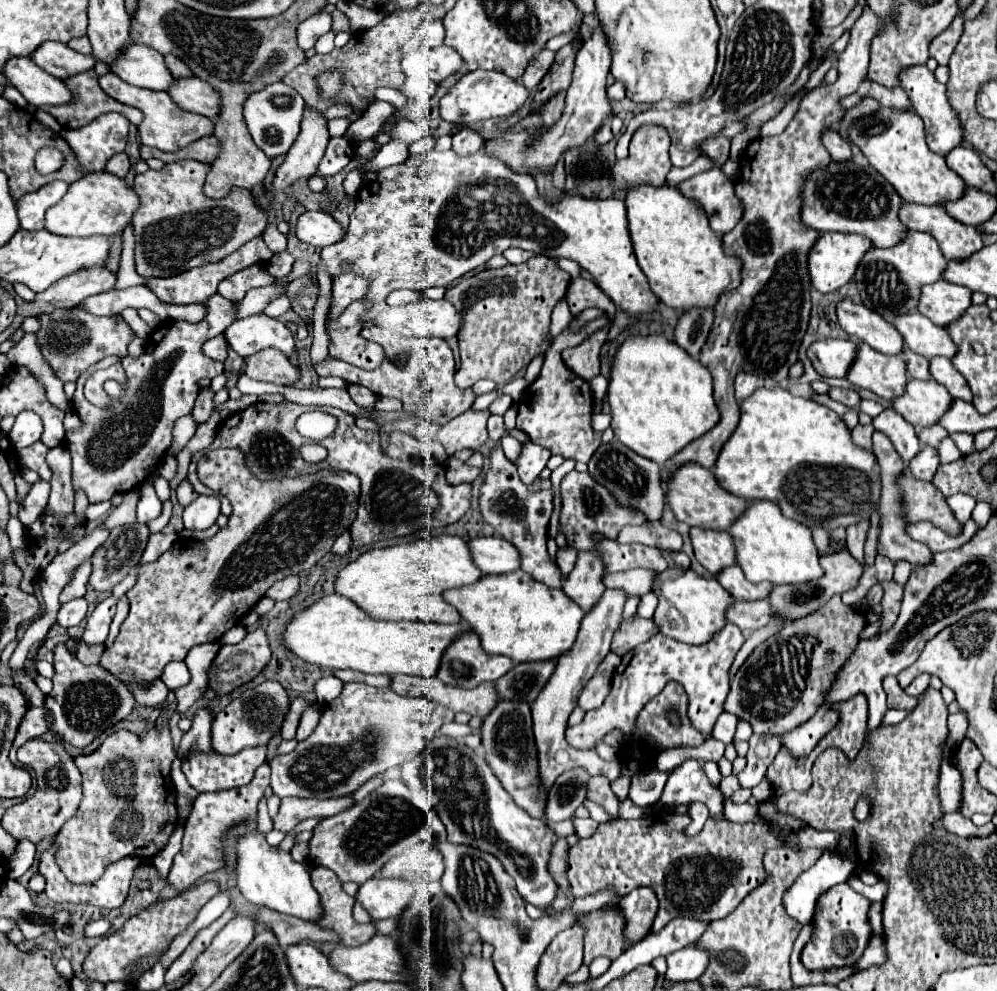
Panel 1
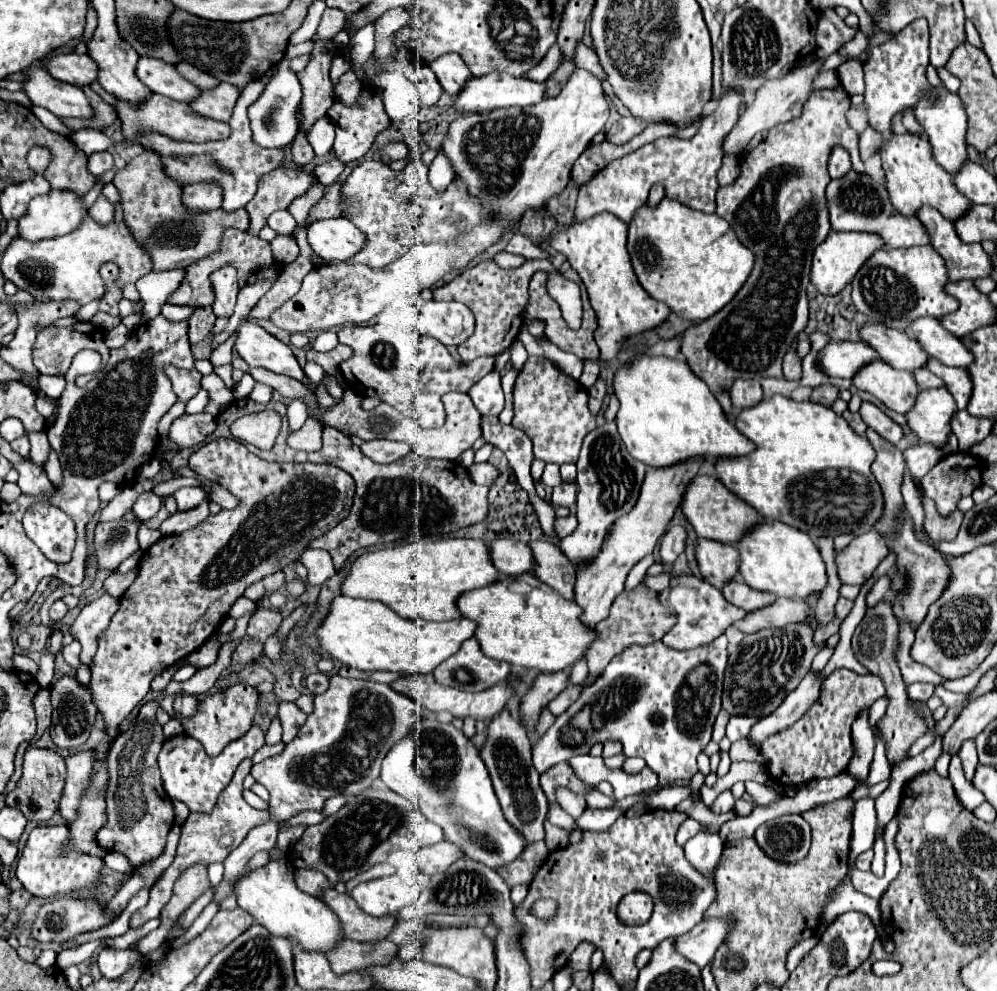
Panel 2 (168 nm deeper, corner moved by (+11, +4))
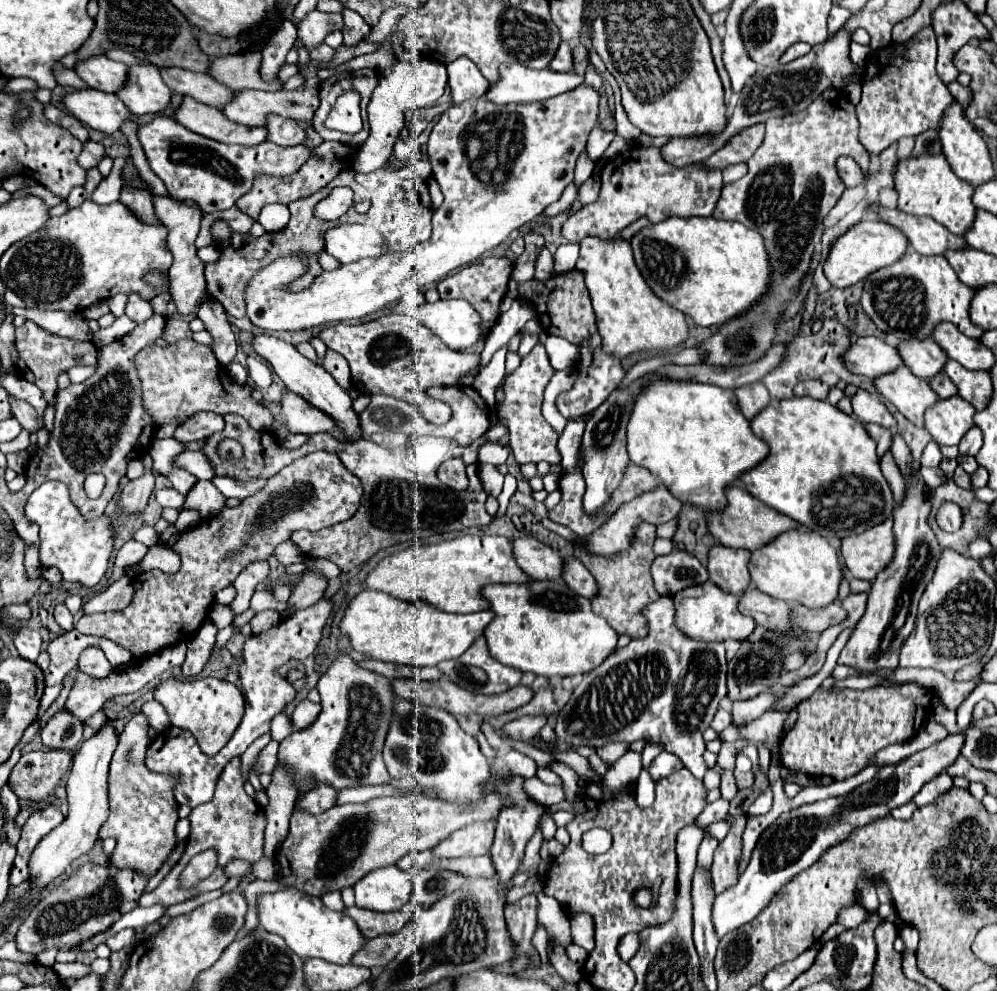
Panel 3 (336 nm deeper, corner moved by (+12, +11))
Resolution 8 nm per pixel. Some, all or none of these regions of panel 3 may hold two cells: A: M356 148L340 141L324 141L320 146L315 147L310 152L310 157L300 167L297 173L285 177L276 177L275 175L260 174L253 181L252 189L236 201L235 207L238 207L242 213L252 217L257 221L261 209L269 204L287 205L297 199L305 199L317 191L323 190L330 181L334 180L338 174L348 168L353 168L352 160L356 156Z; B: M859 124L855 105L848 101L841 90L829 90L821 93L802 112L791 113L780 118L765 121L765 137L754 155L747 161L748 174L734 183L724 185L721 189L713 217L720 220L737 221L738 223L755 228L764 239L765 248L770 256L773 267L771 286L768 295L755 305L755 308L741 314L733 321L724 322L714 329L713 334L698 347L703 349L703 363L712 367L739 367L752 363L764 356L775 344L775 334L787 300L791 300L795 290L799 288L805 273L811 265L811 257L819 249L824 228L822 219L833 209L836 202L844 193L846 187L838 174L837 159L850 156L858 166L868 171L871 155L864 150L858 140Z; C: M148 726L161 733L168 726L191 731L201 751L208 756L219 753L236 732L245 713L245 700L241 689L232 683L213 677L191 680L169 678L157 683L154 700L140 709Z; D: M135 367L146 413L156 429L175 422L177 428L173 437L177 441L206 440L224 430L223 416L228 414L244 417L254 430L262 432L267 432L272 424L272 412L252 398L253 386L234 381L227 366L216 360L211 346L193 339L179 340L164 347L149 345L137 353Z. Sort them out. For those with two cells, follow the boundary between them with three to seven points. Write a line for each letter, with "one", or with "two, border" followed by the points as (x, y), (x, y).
A: one
B: one
C: two, border (154, 700), (165, 710), (171, 725)
D: two, border (222, 416), (210, 411), (198, 412), (189, 416), (177, 426)

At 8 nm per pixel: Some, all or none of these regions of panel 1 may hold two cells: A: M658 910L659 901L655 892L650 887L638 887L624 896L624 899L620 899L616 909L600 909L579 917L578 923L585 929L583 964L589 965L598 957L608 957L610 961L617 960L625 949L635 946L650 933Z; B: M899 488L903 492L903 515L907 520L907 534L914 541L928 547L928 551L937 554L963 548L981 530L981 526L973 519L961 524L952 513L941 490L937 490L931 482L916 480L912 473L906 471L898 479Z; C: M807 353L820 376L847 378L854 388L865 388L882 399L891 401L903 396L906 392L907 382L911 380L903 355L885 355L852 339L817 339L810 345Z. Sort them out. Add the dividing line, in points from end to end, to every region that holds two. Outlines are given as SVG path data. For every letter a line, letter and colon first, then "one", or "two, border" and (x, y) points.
A: two, border (619, 906), (624, 923), (622, 938), (628, 947)
B: two, border (907, 523), (921, 520), (931, 521), (950, 536), (957, 535), (962, 530), (963, 524)
C: two, border (859, 343), (855, 359), (845, 377)

